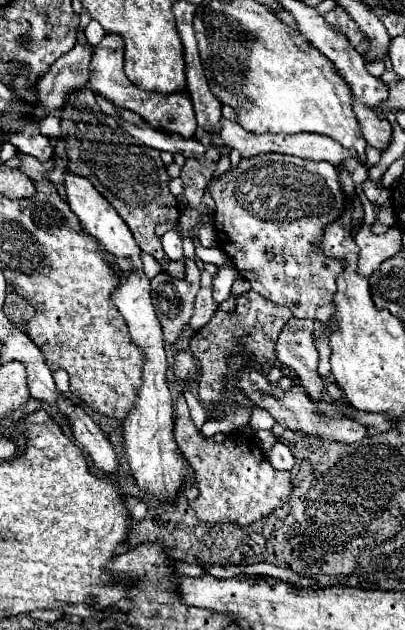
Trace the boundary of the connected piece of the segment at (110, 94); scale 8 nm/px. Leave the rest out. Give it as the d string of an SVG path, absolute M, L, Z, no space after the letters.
M104 35L104 39L94 47L92 63L90 63L90 87L104 95L108 101L112 101L118 107L130 109L138 113L144 121L148 121L152 127L166 131L166 133L178 133L182 137L192 137L196 131L196 117L194 107L188 91L178 91L170 95L162 93L146 93L138 89L124 73L124 39L120 35Z

